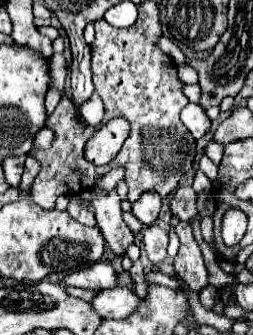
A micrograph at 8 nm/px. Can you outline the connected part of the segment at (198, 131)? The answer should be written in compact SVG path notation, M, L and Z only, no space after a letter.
M188 102L186 108L180 114L180 120L182 120L182 124L190 130L190 134L196 140L202 138L208 132L208 128L210 128L210 118L206 116L206 112L204 112L204 108L200 104Z

